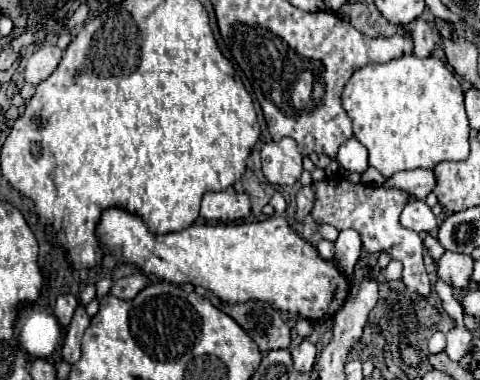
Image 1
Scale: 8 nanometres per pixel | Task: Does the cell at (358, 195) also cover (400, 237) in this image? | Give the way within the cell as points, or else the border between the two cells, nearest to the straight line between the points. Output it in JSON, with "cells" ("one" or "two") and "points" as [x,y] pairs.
{"cells":"one","points":[[377,211],[382,222],[391,229]]}

